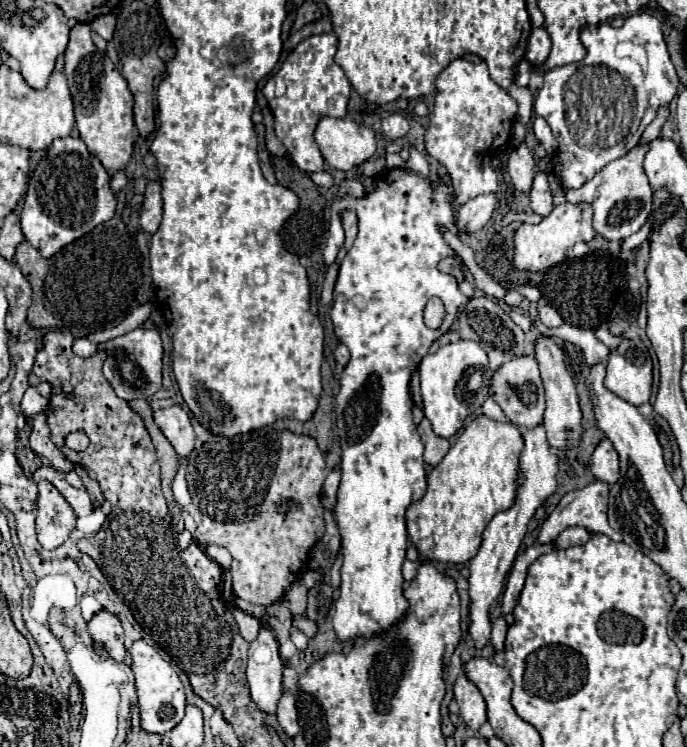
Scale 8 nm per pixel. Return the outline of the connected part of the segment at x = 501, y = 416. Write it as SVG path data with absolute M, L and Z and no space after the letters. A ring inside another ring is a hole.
M488 398L488 400L484 402L484 406L482 406L482 414L488 416L488 418L492 418L492 420L498 420L498 422L506 422L506 424L510 424L510 420L508 420L506 414L502 412L502 408L500 408L492 398Z

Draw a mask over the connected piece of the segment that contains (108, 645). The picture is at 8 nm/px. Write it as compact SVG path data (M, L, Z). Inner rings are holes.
M100 610L88 620L86 630L92 636L92 640L102 644L116 662L122 662L126 658L124 630L118 616L110 614L108 610Z

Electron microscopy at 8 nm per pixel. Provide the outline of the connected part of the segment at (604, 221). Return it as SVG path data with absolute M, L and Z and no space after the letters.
M636 146L626 156L612 160L604 170L600 170L588 184L580 186L578 190L566 190L566 200L572 204L586 202L592 206L592 226L598 236L606 240L624 240L632 234L636 234L648 220L652 210L652 186L648 184L648 178L644 176L644 154L648 146Z

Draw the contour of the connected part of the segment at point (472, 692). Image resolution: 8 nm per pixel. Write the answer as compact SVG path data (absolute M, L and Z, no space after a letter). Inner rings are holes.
M460 674L454 684L454 700L460 706L460 718L466 726L478 730L486 722L486 702L480 690L464 674Z

